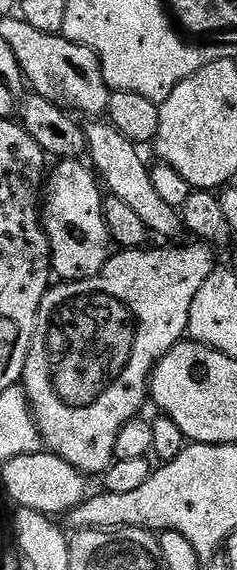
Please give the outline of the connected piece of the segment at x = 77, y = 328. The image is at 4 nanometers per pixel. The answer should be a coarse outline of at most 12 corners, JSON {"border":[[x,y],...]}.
{"border":[[212,246],[48,288],[23,390],[43,444],[115,460],[188,332]]}

